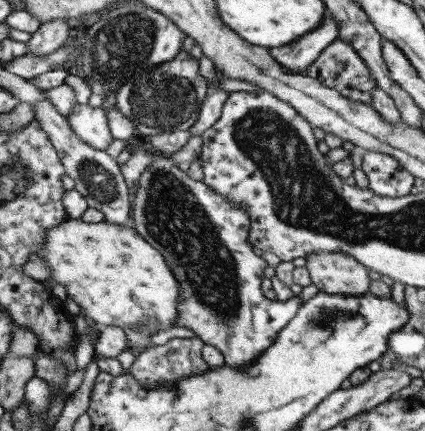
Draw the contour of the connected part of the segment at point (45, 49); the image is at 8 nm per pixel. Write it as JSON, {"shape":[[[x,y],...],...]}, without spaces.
{"shape":[[[55,18],[43,22],[41,28],[28,41],[29,54],[47,56],[65,46],[65,41],[71,37],[71,23],[65,18]]]}

